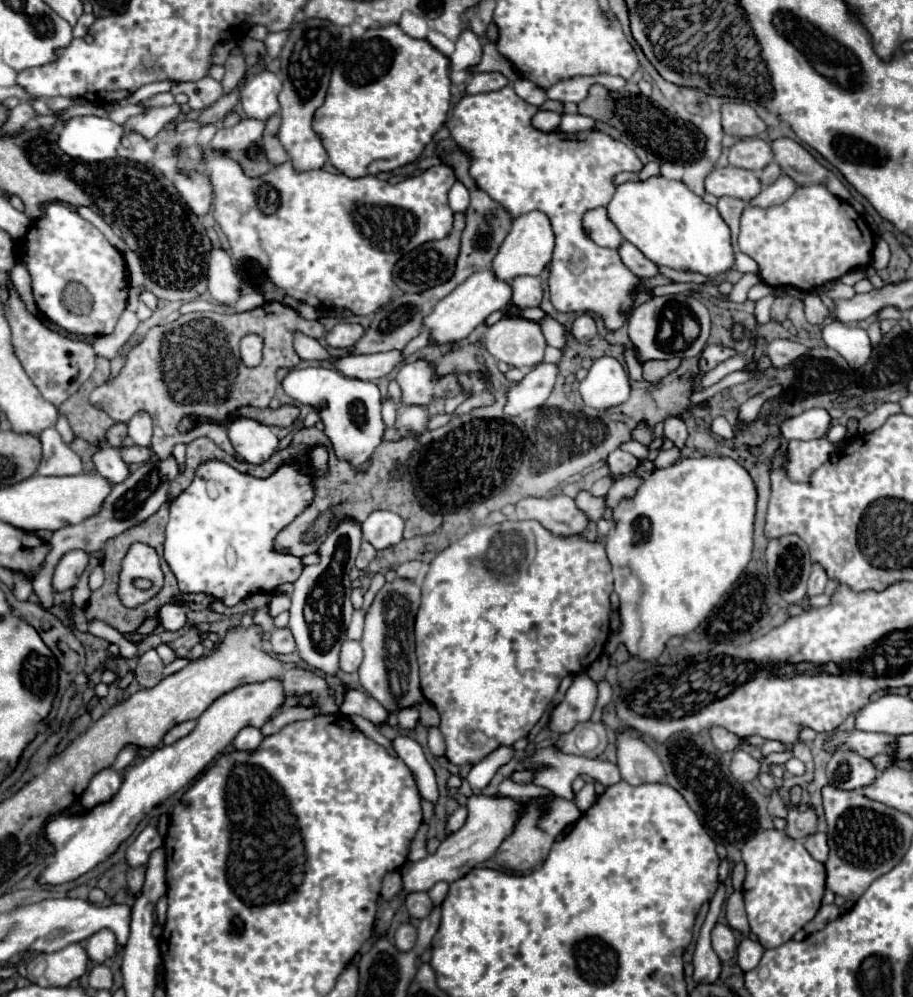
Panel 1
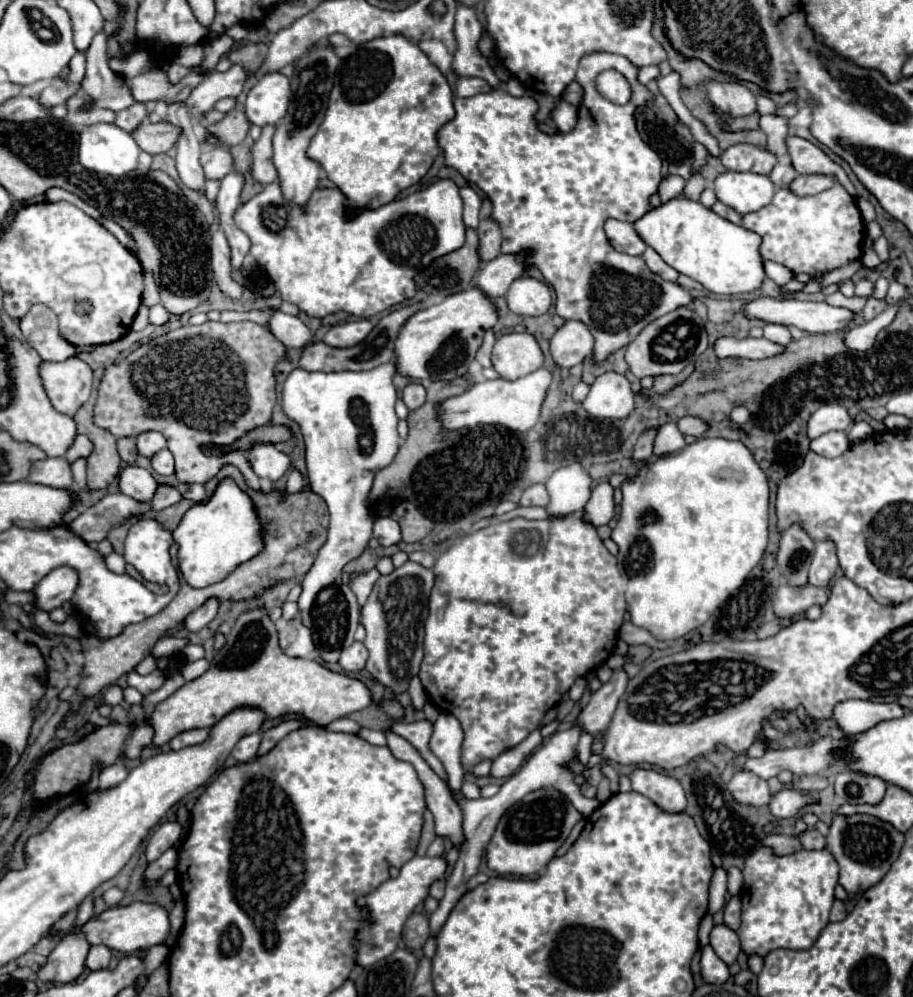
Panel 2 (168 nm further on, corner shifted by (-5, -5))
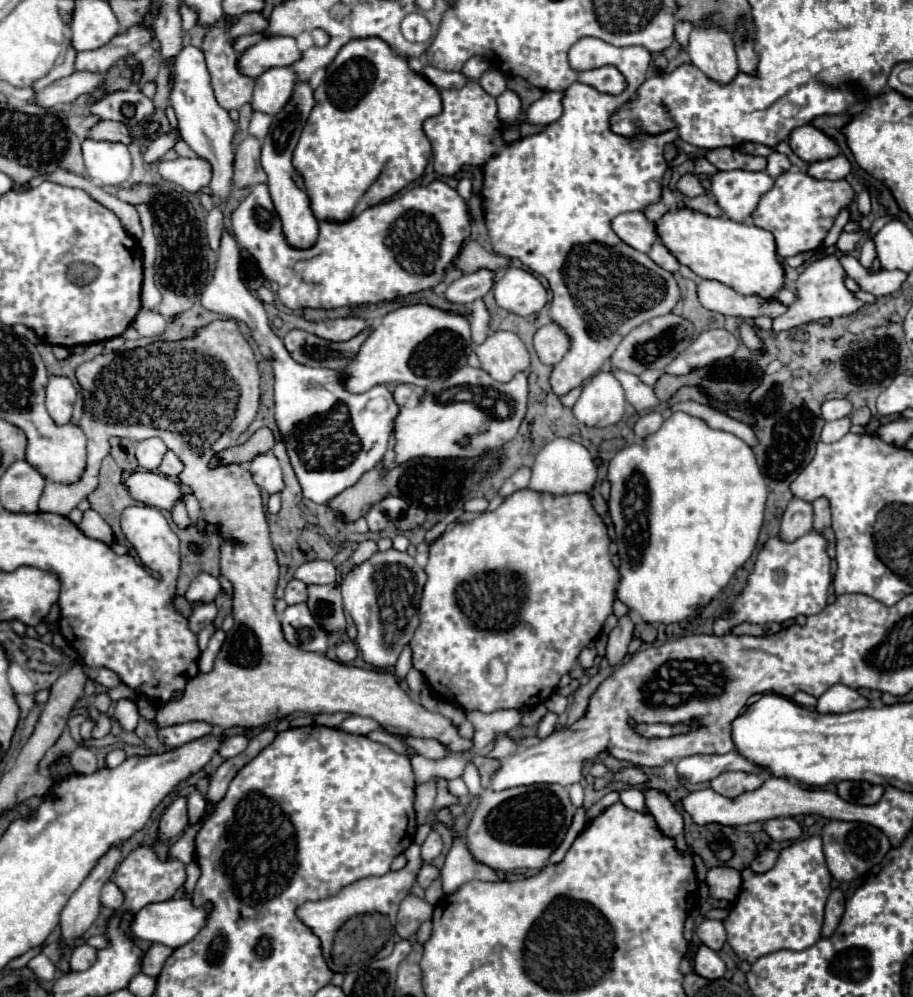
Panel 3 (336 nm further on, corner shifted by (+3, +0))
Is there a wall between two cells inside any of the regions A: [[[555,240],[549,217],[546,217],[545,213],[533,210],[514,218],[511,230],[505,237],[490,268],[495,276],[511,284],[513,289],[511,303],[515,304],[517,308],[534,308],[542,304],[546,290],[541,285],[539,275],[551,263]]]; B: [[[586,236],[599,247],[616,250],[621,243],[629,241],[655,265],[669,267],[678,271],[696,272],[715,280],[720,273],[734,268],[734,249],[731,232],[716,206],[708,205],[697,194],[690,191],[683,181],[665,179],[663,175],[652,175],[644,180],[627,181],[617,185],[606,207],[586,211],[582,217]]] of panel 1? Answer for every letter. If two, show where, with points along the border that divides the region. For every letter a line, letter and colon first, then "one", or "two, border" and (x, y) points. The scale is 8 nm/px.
A: two, border (538, 276), (520, 274), (511, 283)
B: two, border (606, 207), (606, 214), (609, 220), (623, 240)

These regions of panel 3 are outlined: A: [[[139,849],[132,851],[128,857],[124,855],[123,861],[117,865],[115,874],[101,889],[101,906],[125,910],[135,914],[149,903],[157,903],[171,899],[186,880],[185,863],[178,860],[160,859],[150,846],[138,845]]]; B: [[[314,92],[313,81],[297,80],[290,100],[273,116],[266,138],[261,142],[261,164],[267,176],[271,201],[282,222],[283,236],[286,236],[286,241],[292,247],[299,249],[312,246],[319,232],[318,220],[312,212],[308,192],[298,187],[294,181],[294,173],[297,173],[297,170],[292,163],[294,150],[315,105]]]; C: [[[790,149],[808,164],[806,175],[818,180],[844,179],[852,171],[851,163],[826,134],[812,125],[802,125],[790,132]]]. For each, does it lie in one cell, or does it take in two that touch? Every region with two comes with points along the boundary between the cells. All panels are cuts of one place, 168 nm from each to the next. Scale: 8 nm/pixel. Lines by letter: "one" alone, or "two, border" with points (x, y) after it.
A: two, border (112, 878), (124, 895), (120, 910)
B: one
C: two, border (840, 154), (838, 153), (829, 158), (808, 164)

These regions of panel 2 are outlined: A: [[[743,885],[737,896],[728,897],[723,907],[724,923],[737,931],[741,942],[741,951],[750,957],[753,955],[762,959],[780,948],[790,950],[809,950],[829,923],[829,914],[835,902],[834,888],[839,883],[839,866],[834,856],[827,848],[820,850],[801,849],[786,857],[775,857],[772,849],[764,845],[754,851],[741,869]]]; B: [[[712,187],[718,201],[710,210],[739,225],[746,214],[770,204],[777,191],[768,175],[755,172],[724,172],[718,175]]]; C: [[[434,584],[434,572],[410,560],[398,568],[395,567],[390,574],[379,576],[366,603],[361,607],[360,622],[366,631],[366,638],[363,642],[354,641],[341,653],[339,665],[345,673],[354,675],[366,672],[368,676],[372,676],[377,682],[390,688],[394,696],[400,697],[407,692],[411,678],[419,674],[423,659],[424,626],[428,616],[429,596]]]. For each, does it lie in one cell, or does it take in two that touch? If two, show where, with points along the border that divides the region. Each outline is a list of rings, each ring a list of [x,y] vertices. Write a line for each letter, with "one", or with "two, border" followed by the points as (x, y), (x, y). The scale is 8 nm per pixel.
A: two, border (739, 895), (740, 923), (736, 928), (737, 930)
B: two, border (718, 201), (728, 205), (743, 216)
C: two, border (363, 642), (368, 654), (364, 664), (365, 671)

